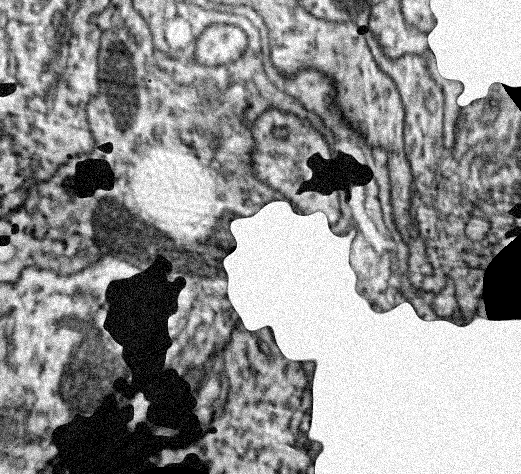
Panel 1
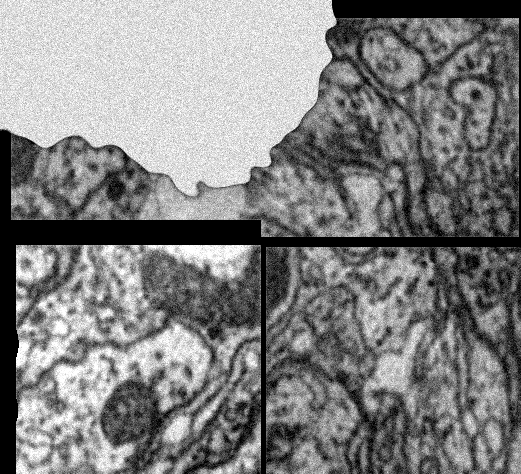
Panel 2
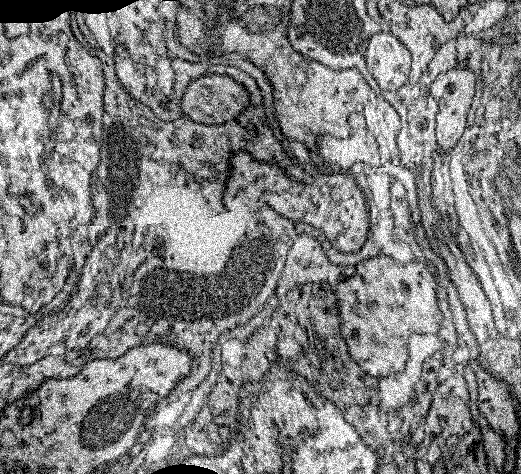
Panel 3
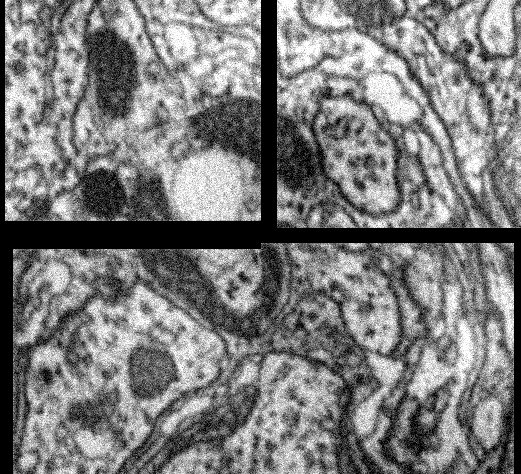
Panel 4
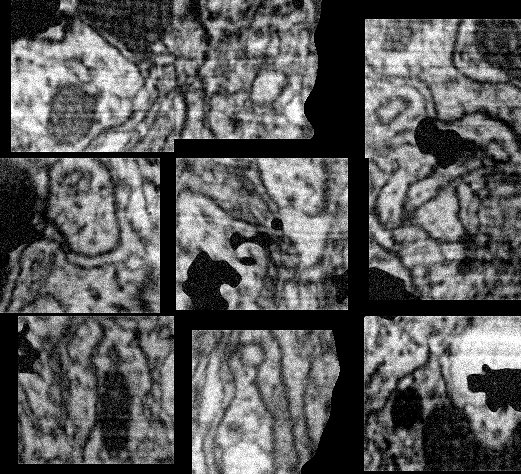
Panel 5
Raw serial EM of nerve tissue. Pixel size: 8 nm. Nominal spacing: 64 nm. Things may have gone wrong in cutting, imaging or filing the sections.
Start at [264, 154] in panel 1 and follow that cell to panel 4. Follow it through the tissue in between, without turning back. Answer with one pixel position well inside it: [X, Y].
[360, 157]

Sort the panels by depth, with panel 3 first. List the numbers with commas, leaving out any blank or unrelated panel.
3, 2, 1, 5, 4

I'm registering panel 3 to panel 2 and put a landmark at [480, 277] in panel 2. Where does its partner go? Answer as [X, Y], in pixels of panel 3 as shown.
[518, 328]

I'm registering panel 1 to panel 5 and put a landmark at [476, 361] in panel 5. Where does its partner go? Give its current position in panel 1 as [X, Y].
[158, 190]

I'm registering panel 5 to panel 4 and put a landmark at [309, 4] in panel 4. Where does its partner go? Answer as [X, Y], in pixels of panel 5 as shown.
[463, 57]

